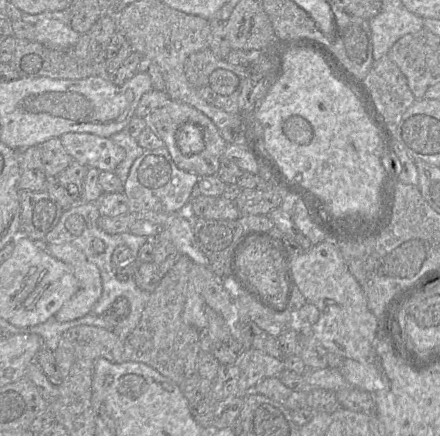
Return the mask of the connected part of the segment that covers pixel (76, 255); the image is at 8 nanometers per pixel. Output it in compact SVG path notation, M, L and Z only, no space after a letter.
M47 244L45 250L68 265L79 283L78 291L54 315L54 319L58 322L68 322L91 313L103 290L98 267L71 244Z

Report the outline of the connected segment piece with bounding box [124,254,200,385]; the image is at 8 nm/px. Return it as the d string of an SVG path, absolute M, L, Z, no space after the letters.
M179 255L151 293L140 322L124 340L125 361L144 363L178 385L197 372L200 353L200 331L182 318L192 263L188 256Z

